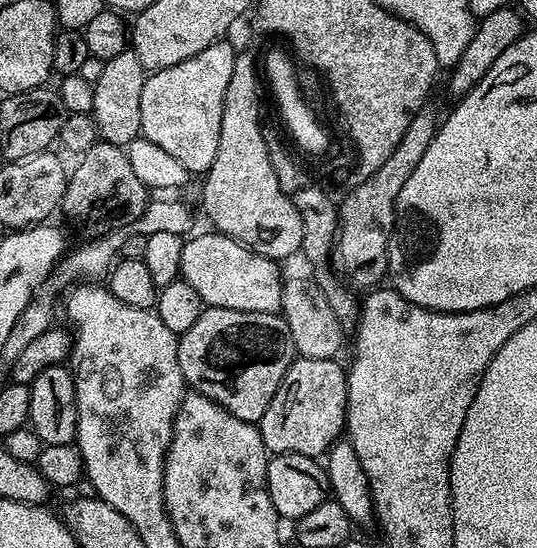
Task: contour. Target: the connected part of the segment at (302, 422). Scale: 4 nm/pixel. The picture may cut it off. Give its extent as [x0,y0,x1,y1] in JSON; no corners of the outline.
[260,357,346,458]

